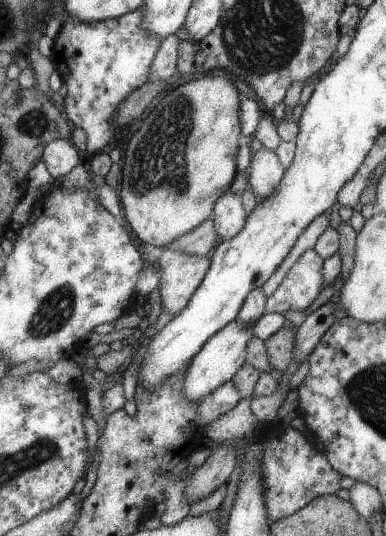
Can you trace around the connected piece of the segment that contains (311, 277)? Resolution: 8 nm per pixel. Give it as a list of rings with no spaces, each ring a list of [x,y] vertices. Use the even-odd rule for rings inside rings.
[[[313,249],[304,251],[286,271],[276,290],[266,298],[263,313],[283,313],[306,309],[325,285],[321,269],[324,259]]]

